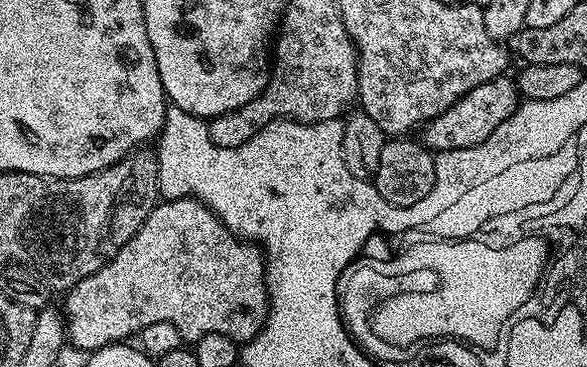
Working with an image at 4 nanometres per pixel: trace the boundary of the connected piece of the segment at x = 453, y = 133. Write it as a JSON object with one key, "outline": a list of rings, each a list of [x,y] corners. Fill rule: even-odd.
{"outline":[[[503,75],[492,78],[488,83],[480,83],[480,87],[472,87],[468,95],[464,95],[448,111],[436,115],[420,129],[420,141],[435,154],[464,147],[476,147],[476,143],[484,143],[508,115],[512,115],[520,104],[518,82],[513,76]]]}

